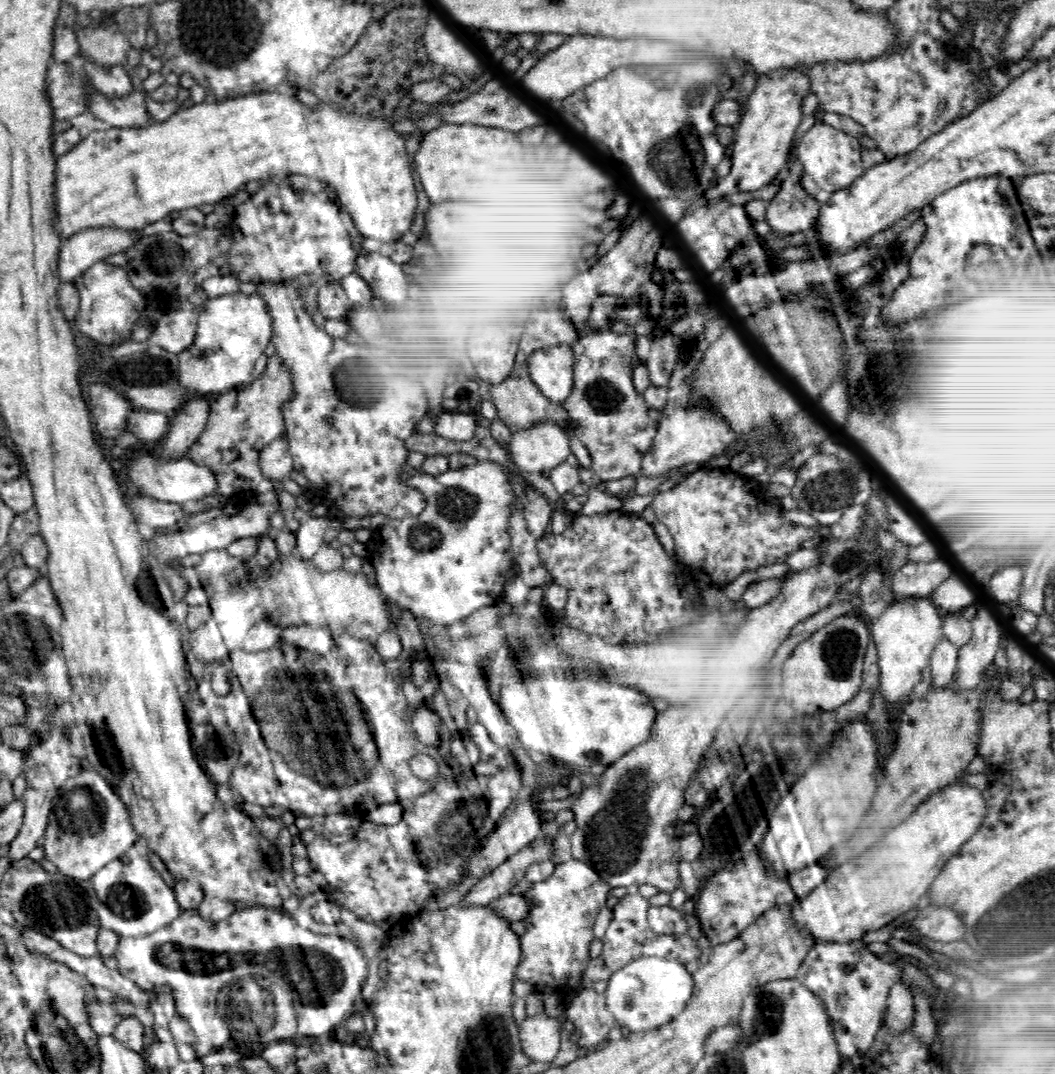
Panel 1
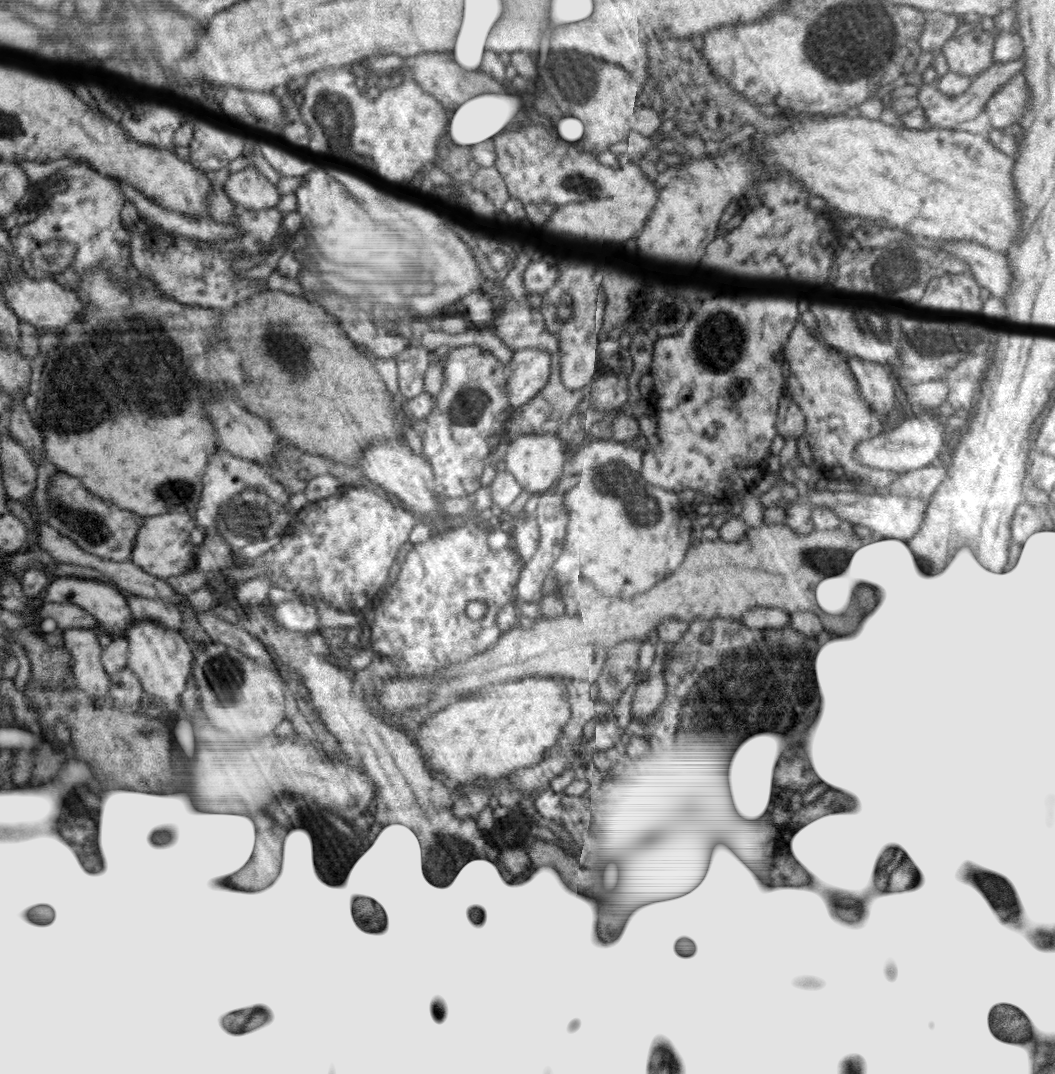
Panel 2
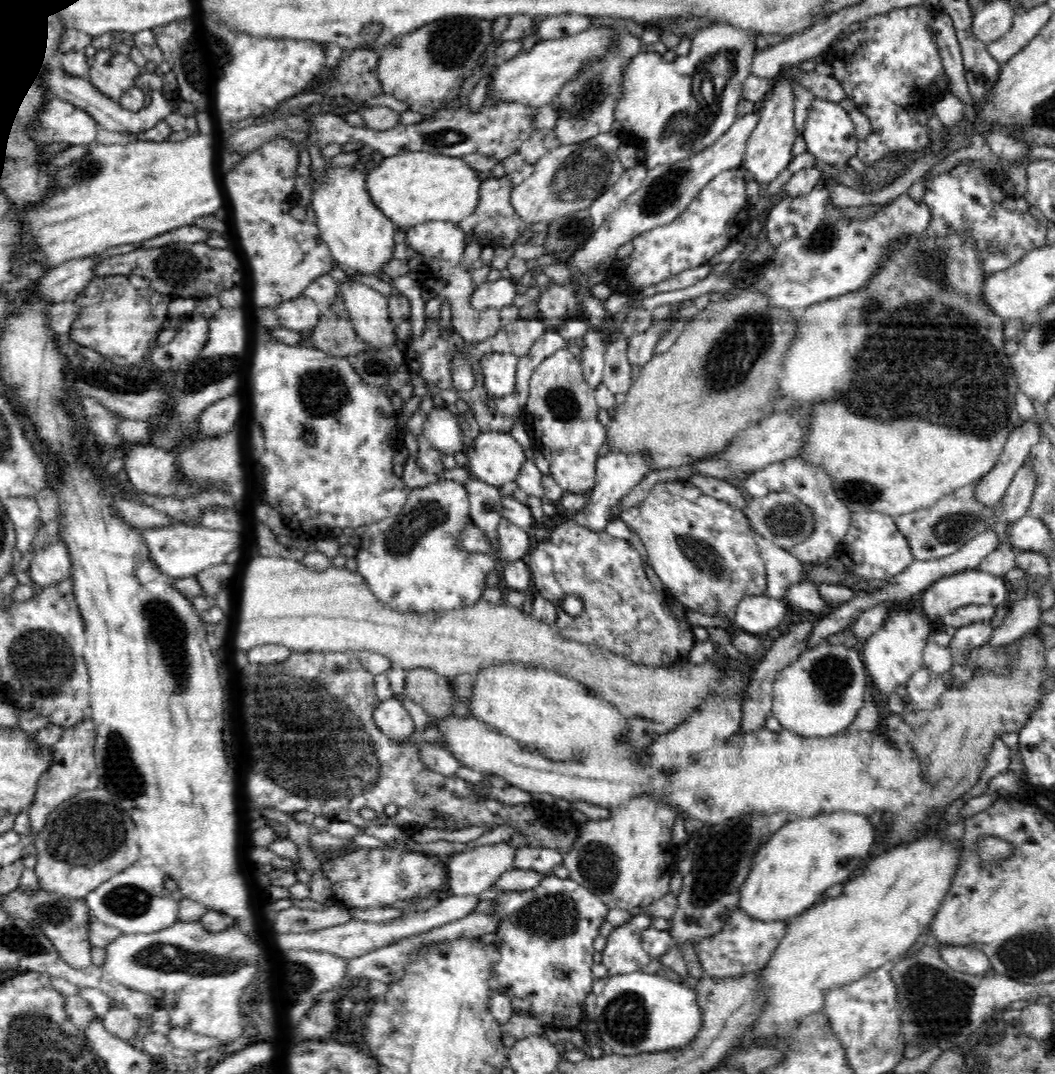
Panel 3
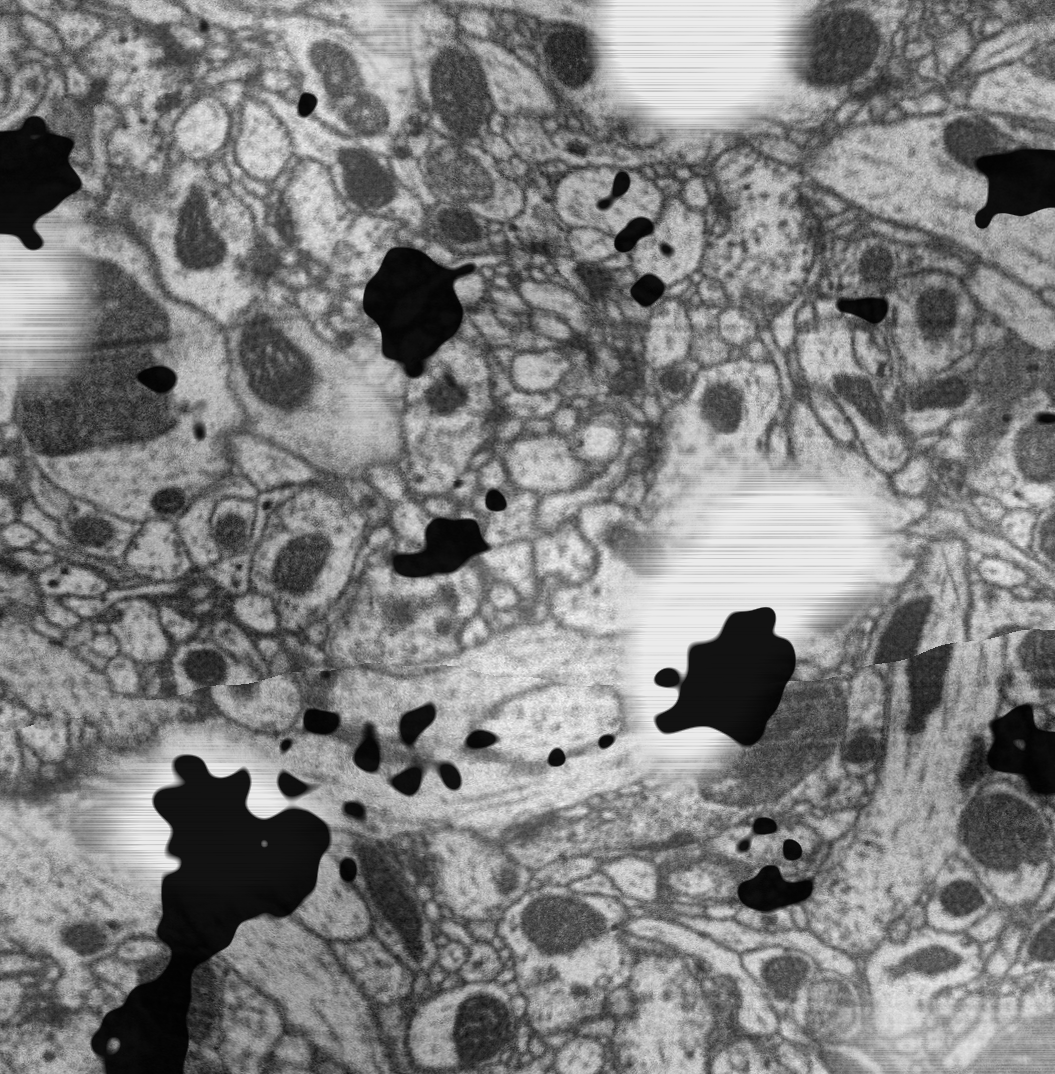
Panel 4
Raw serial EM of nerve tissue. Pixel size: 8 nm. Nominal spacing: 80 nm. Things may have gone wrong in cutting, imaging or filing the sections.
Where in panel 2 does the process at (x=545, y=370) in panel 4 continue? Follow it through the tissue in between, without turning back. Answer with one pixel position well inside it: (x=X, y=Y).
(x=529, y=372)

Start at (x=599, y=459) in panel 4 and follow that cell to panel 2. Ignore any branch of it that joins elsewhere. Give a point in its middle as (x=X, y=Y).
(x=608, y=391)

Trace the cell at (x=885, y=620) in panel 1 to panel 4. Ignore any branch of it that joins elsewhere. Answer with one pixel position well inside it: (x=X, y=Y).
(x=135, y=622)

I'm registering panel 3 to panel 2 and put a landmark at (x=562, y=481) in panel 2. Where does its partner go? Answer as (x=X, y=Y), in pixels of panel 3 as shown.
(x=477, y=475)

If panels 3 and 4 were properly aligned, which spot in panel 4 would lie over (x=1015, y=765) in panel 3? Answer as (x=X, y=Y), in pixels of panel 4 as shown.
(x=76, y=739)

